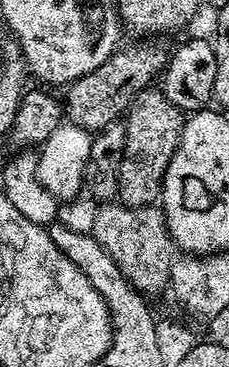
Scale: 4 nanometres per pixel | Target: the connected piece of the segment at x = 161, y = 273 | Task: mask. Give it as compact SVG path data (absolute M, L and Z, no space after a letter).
M117 200L97 207L95 223L90 233L116 260L120 272L144 296L158 294L170 284L170 269L176 257L174 237L166 223L166 215L157 205L123 206Z

